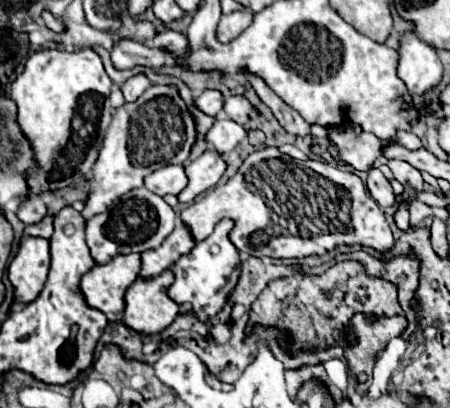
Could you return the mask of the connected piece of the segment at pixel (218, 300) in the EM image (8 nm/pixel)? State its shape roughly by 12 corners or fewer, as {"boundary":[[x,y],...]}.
{"boundary":[[233,220],[173,264],[169,296],[215,316],[239,278]]}

